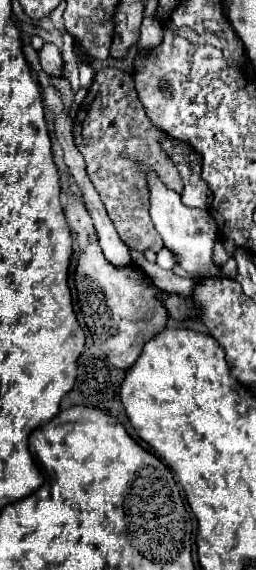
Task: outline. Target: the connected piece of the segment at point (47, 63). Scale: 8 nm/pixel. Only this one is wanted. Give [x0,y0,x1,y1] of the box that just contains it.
[38,43,64,77]

